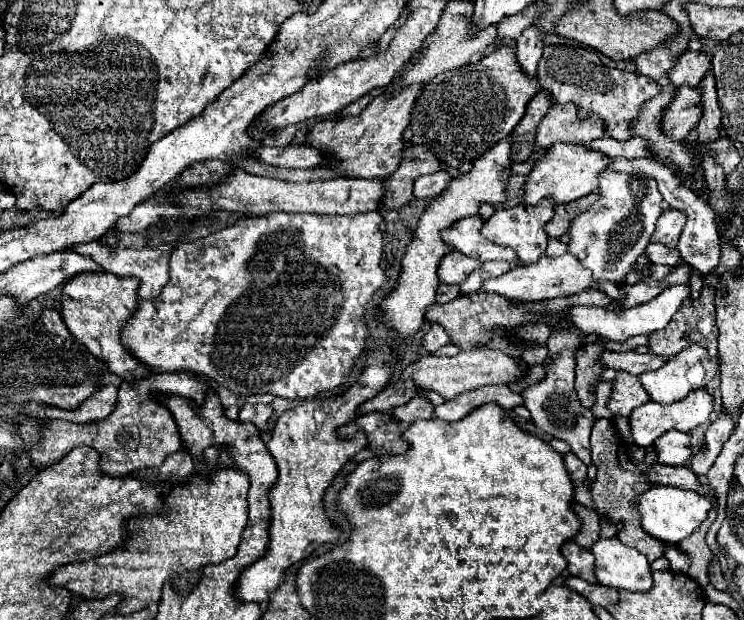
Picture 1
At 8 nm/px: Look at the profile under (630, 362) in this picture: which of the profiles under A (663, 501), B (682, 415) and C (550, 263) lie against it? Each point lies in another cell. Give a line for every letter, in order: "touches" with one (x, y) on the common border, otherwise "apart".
A: apart
B: apart
C: apart

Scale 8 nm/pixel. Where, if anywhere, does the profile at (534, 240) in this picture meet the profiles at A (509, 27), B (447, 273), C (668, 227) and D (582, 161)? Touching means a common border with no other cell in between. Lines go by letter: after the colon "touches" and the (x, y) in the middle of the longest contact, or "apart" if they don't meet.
A: apart
B: apart
C: apart
D: touches (540, 201)

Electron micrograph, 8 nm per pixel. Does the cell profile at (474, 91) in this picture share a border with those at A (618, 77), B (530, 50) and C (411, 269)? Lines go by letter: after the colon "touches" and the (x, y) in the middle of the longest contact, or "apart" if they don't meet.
A: touches (537, 83)
B: touches (520, 66)
C: touches (490, 148)

